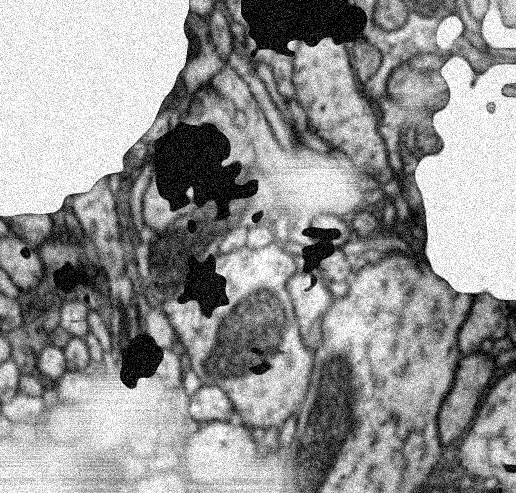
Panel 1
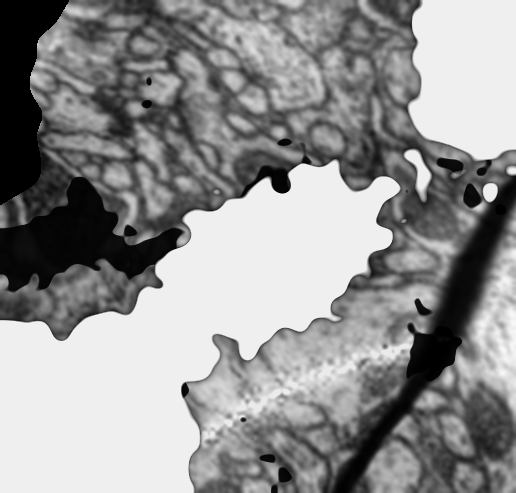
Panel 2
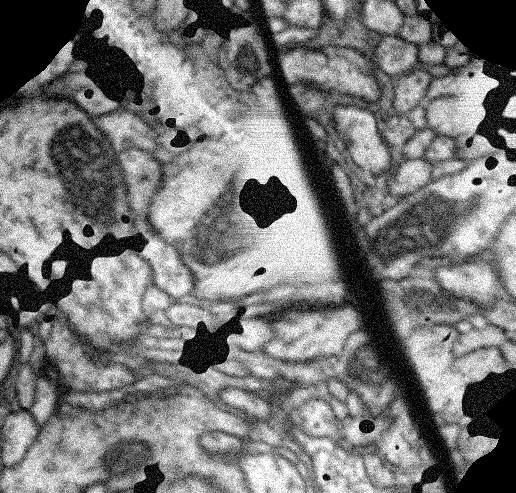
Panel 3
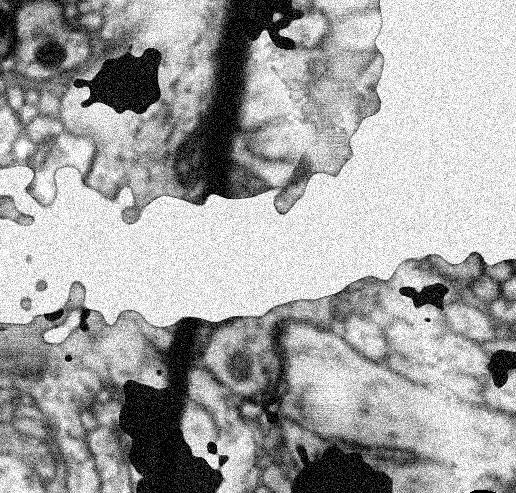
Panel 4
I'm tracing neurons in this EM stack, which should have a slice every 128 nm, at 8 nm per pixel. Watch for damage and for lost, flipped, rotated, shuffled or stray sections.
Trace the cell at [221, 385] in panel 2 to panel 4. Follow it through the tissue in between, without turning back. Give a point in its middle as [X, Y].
[229, 324]

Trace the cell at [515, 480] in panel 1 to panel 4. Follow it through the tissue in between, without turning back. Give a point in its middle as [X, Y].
[47, 47]

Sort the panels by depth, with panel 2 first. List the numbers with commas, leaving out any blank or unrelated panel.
2, 3, 1, 4

